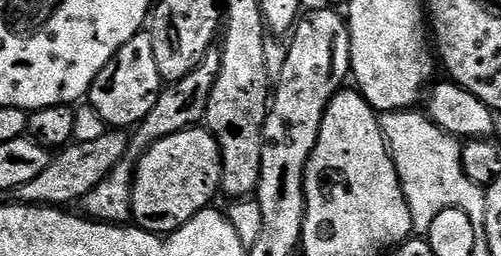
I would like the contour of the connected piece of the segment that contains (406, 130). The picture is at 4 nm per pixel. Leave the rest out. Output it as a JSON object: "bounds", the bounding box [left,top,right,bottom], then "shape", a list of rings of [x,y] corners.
{"bounds":[379,112,485,234],"shape":[[[417,112],[381,113],[379,117],[381,134],[389,147],[389,156],[393,158],[401,190],[411,211],[414,234],[428,234],[435,215],[444,209],[461,209],[478,231],[484,230],[485,189],[467,179],[458,138],[443,132],[424,112]]]}

